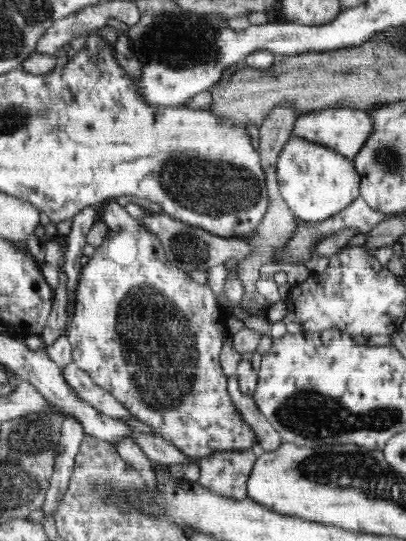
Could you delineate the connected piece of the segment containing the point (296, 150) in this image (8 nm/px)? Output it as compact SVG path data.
M290 137L277 158L276 174L280 196L298 220L328 221L359 197L361 176L353 161L308 139Z

